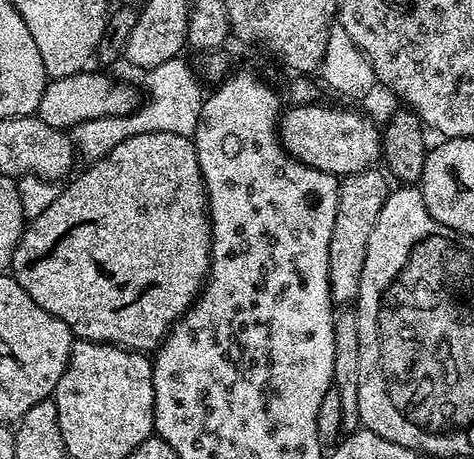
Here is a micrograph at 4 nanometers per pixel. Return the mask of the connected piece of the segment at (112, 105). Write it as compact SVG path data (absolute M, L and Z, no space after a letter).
M89 71L75 72L58 80L50 79L43 90L43 98L39 98L36 116L47 122L49 126L73 130L89 119L136 112L139 99L137 100L137 92L131 85L116 84L111 77L104 76L101 72Z

